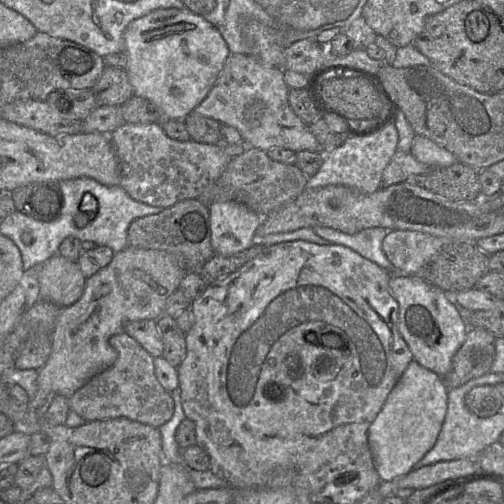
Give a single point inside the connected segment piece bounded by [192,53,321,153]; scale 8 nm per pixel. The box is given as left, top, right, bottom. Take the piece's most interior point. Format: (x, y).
(251, 96)

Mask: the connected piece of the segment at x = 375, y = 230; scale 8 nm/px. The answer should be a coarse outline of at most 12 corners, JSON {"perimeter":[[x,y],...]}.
{"perimeter":[[316,226],[315,234],[348,247],[389,273],[395,272],[382,249],[393,230],[371,227],[347,234]]}

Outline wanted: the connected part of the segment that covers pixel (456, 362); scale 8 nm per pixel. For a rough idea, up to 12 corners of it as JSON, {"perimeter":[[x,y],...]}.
{"perimeter":[[468,328],[454,355],[448,389],[490,372],[495,339]]}

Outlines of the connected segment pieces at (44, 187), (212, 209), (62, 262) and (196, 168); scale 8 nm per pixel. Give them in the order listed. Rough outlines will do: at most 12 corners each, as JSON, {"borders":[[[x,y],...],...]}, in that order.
{"borders":[[[33,182],[11,192],[15,211],[57,220],[64,206],[58,182]],[[235,201],[212,203],[214,254],[254,244],[261,215]],[[57,254],[41,264],[40,297],[60,308],[82,297],[78,262]],[[160,122],[109,134],[119,186],[169,208],[231,161],[223,144],[179,141]]]}

